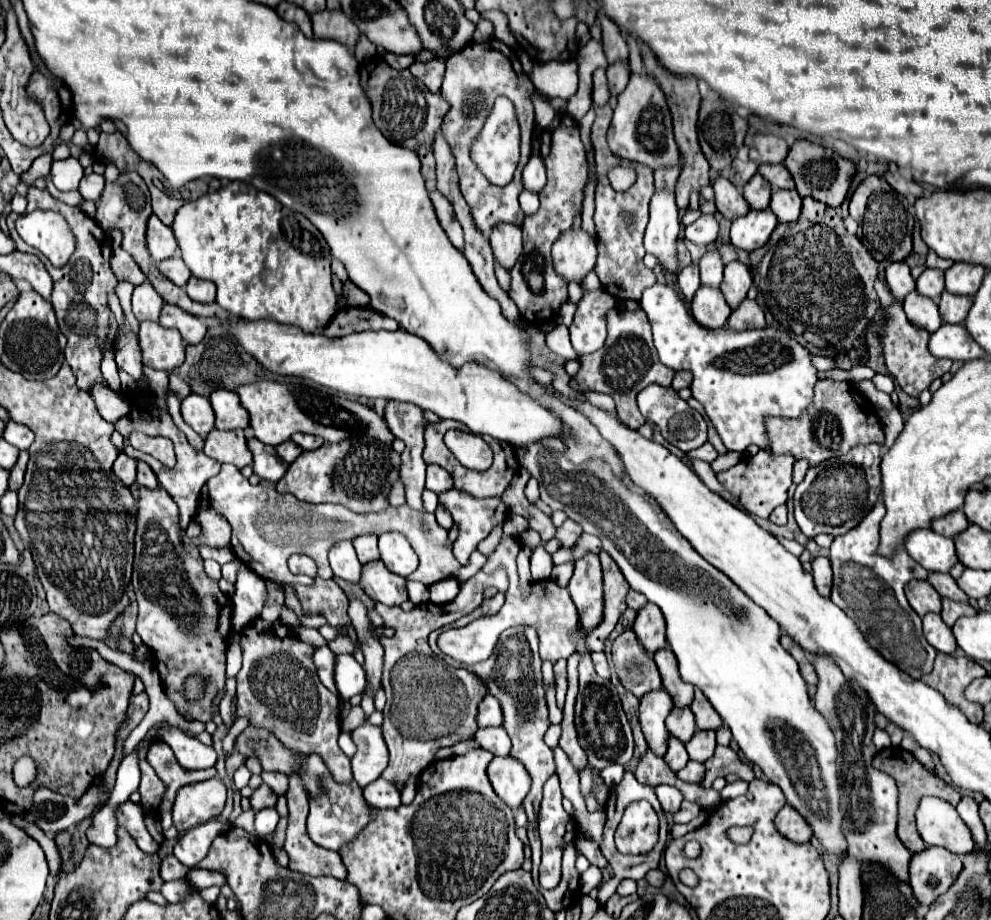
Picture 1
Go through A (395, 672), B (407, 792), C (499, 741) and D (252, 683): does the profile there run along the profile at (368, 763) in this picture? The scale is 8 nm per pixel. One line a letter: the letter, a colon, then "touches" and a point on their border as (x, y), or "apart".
A: touches (382, 736)
B: apart
C: apart
D: touches (351, 769)

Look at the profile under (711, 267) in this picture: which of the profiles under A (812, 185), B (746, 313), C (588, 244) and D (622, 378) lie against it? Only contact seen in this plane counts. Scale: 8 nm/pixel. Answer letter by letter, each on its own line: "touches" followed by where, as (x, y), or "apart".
A: apart
B: apart
C: apart
D: apart

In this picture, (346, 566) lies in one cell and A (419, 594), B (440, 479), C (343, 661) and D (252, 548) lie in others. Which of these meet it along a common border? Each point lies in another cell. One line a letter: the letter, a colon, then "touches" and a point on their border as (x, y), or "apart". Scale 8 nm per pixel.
A: apart
B: apart
C: apart
D: touches (328, 555)

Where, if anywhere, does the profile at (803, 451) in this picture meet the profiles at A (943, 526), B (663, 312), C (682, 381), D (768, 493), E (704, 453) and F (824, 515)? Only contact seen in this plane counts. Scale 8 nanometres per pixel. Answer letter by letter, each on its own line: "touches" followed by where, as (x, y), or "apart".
A: apart
B: touches (786, 416)
C: apart
D: touches (782, 454)
E: apart
F: touches (845, 454)

